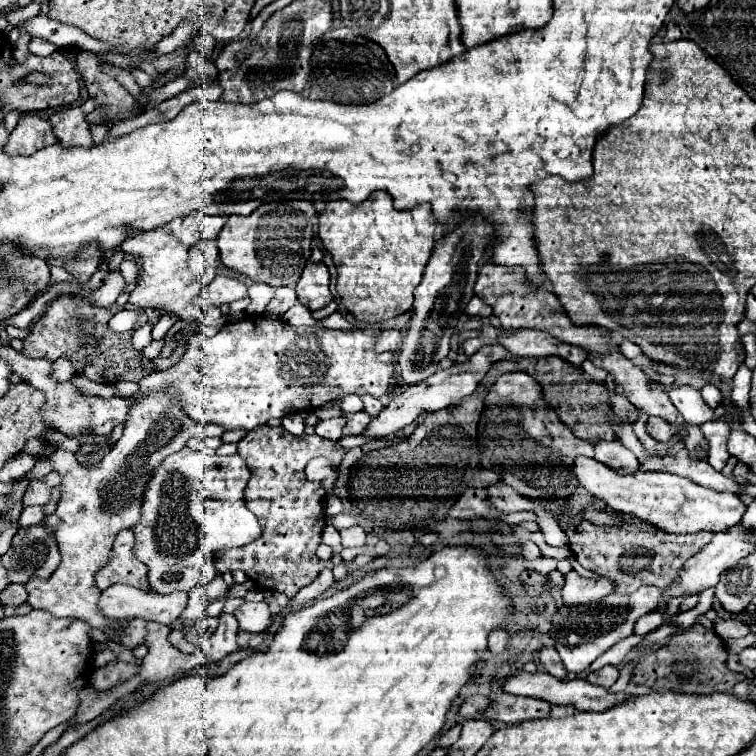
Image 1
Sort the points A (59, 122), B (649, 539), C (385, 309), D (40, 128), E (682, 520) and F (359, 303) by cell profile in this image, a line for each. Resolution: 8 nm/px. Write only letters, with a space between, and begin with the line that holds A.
A
B
C F
D
E

